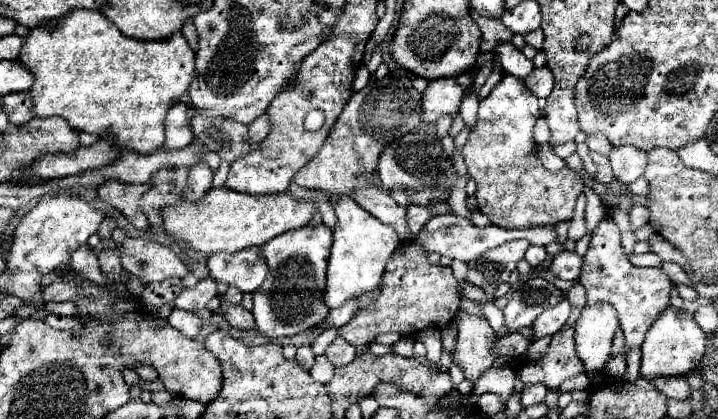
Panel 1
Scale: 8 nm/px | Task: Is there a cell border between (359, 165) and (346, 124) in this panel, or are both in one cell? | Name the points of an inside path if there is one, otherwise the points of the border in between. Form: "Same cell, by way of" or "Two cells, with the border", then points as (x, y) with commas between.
Same cell, by way of (347, 147)

